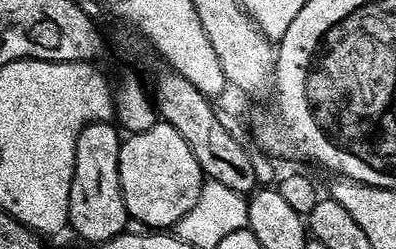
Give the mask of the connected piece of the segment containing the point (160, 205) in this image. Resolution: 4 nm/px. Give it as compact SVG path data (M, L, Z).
M157 121L150 129L137 135L129 134L120 145L120 160L118 173L122 185L122 197L129 216L140 223L145 223L148 229L172 229L186 213L190 213L190 205L198 201L201 185L206 182L204 170L198 165L190 145L169 123Z

